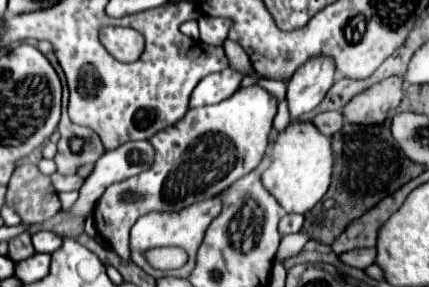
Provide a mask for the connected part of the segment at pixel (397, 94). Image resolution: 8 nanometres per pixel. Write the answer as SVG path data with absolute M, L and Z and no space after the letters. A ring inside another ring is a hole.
M388 77L364 93L356 95L346 107L344 117L350 123L384 123L388 111L396 109L404 97L404 79L402 77Z

